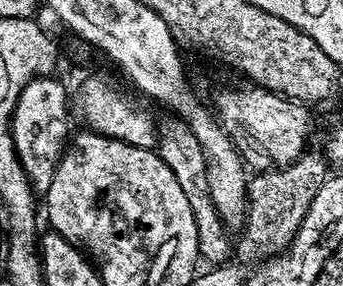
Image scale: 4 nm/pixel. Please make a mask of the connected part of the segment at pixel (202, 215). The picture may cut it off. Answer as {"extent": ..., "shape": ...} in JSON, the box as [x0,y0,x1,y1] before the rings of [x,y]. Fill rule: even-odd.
{"extent":[156,117,230,265],"shape":[[[169,117],[157,124],[156,127],[156,150],[159,157],[172,169],[176,181],[180,181],[180,189],[191,199],[190,204],[194,210],[194,220],[198,230],[198,253],[208,264],[218,265],[226,258],[230,251],[230,239],[227,228],[223,227],[222,219],[218,215],[210,196],[204,193],[206,186],[206,155],[202,151],[200,141],[192,133],[192,129],[184,120],[177,117]]]}

